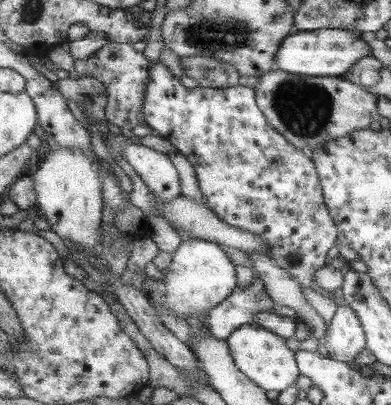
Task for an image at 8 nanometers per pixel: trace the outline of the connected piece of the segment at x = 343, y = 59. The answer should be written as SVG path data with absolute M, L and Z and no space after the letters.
M345 29L301 31L287 37L278 50L275 69L299 76L350 76L356 64L371 54L360 33Z

